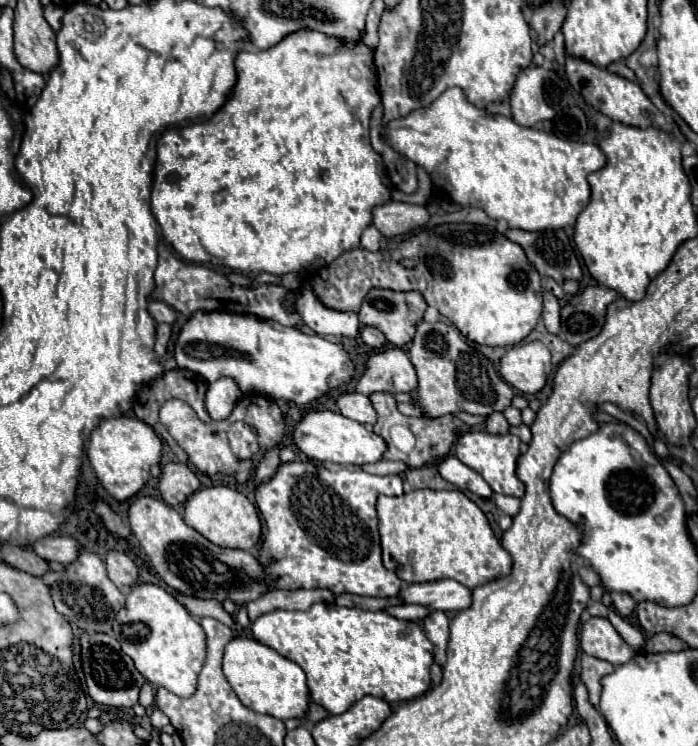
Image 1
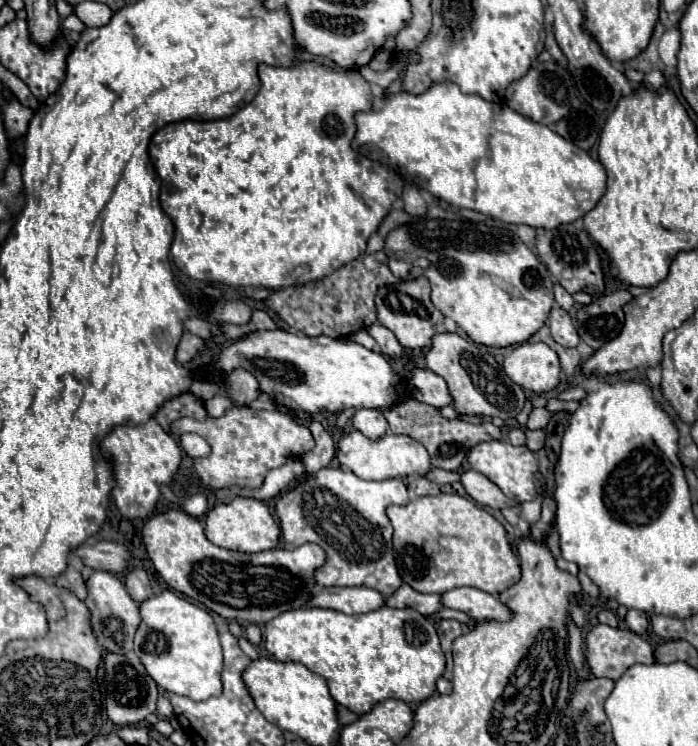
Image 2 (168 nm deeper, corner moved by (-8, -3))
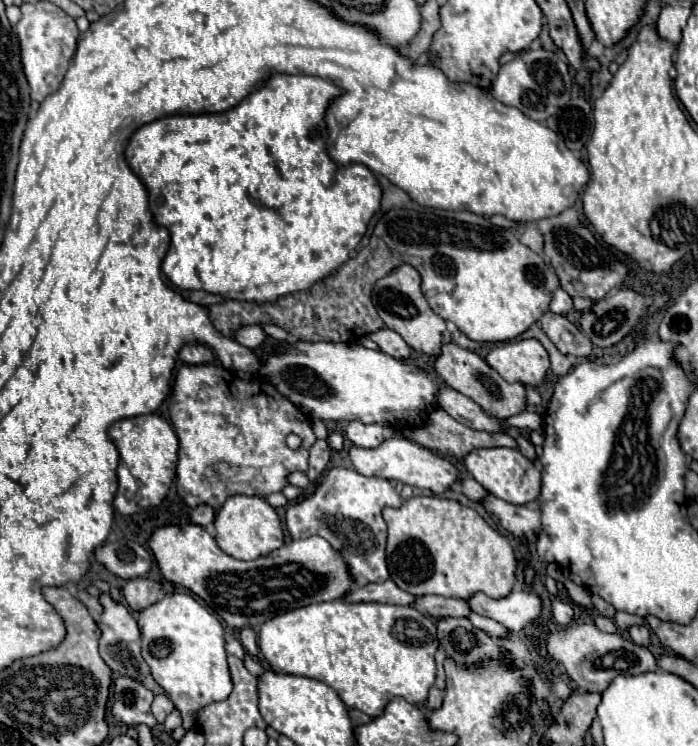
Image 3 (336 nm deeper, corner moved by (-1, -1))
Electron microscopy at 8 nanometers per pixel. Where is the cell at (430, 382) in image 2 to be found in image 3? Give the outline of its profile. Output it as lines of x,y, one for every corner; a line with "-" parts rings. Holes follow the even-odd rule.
440,387
440,393
436,393
436,403
452,419
456,419
472,429
480,429
480,431
488,431
488,433
504,431
500,425
500,419
490,417
472,399
468,399
466,395
462,395
450,387

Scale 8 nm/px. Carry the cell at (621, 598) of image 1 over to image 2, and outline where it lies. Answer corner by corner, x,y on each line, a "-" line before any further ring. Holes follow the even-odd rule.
629,609
629,611
627,611
625,623
627,623
627,627
629,627
633,633
637,633
637,635
643,635
643,633
647,631
647,627
649,627
647,615
645,615
643,611
635,611
635,609

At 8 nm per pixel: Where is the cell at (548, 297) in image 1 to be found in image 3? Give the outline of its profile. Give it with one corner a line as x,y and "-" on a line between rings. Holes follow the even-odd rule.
546,311
540,319
542,331
548,335
548,339
564,353
564,355
576,355
576,357
588,357
592,353
592,343
588,341
588,335
584,335
574,323
570,323
564,315
556,315
552,311

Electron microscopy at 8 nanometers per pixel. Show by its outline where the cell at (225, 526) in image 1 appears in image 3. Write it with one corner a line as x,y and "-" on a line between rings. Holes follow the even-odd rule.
248,495
228,497
226,503
216,513
214,529
216,529
216,535
214,535
216,545
224,553
242,561
252,561
260,555
268,555
270,551
284,545
284,531
282,531
278,513
262,497
256,497
256,495
254,497
248,497

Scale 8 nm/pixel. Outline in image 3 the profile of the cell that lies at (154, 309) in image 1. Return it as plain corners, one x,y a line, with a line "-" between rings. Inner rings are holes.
248,325
248,327
242,327
236,331
236,337
234,341
248,347
248,349
256,349
262,341
266,339
266,333
262,331
260,325

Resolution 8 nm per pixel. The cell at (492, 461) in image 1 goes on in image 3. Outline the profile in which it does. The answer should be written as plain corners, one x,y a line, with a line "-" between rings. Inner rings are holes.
484,447
484,449
474,449
472,453
466,455
464,465
468,473
492,495
514,503
514,505
524,505
530,501
536,501
540,497
540,485
542,485
542,475
536,469
536,465
526,459
518,449
508,449
508,447

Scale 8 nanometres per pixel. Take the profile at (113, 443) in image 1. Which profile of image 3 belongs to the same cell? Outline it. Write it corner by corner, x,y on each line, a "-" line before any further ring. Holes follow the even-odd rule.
160,415
122,419
110,427
110,437
120,451
120,465
116,471
118,491
114,497
116,511
120,515
134,515
138,509
160,505
176,475
178,461
178,437
168,421
164,421

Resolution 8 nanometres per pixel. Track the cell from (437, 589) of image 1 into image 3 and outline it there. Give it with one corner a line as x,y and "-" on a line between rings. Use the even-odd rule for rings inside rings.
512,591
502,599
492,599
484,593
476,593
466,599
466,603
474,613
502,623
510,633
524,629
542,611
542,601
530,591

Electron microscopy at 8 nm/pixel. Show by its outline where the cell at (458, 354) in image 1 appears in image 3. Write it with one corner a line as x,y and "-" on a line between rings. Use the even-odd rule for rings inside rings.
454,341
450,343
442,343
440,345
440,355
434,361
434,371
442,377
442,381
460,391
462,395
470,397
472,401
476,401
486,413
492,413
492,417
512,417
516,413
522,413
526,403
524,403
524,385
522,383
508,383
500,377
500,373
496,373
478,353
462,349
460,345
456,345

